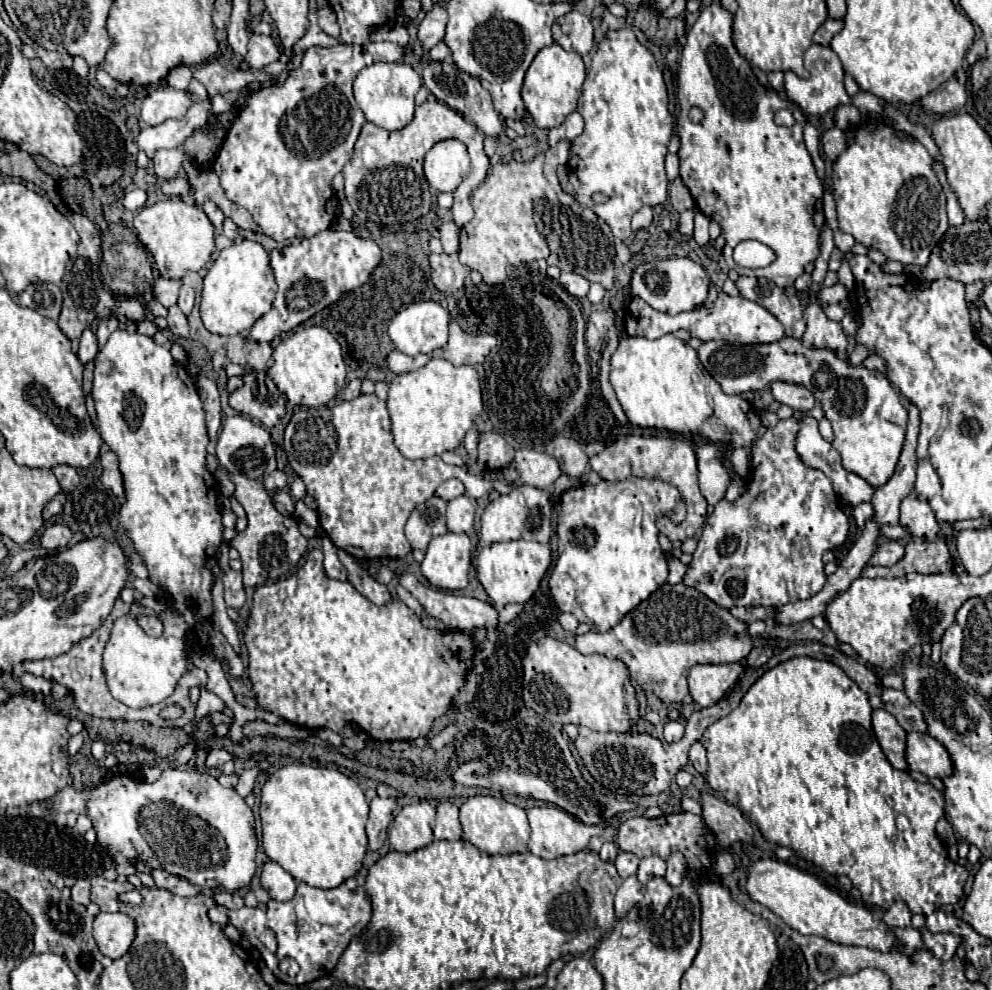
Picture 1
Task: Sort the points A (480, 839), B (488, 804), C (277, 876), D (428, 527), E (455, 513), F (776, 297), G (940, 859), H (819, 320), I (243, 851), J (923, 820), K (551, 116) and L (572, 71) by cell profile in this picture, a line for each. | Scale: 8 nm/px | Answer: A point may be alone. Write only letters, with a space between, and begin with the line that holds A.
A B
C
D
E
F
G J
H
I
K L

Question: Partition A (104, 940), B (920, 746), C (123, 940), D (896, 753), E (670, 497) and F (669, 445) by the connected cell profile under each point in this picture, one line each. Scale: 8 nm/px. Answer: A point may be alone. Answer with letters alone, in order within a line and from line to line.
A C
B
D
E
F

